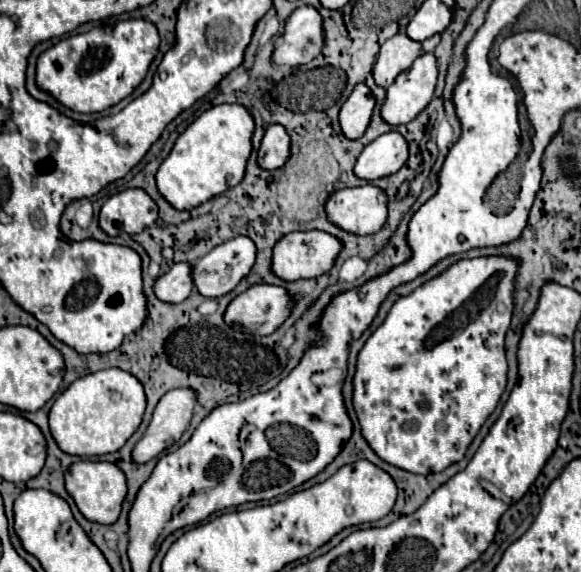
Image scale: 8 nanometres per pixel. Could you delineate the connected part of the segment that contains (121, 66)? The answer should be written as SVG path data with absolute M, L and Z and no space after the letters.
M126 19L112 27L100 25L88 33L62 39L40 53L36 61L36 85L72 111L100 113L120 103L138 87L158 53L158 45L158 31L146 19Z

